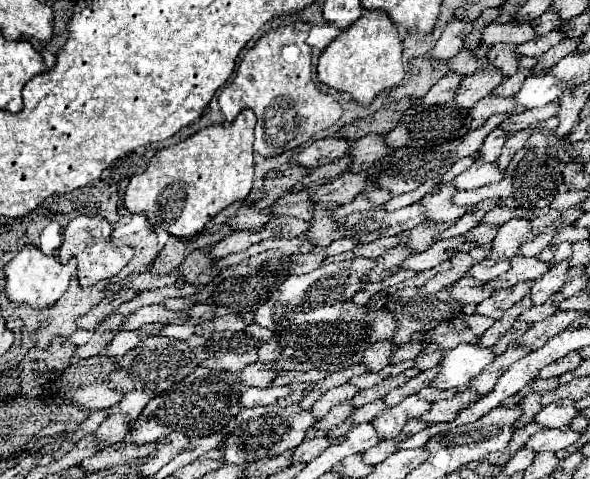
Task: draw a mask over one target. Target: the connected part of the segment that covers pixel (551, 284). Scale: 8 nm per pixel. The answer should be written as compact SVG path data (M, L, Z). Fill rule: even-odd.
M563 243L563 245L557 245L557 251L555 251L555 267L545 273L543 277L539 277L533 285L533 291L531 291L531 299L535 305L543 305L547 303L547 299L555 293L559 293L559 289L567 283L567 271L569 271L569 259L573 253L573 245L571 243Z

